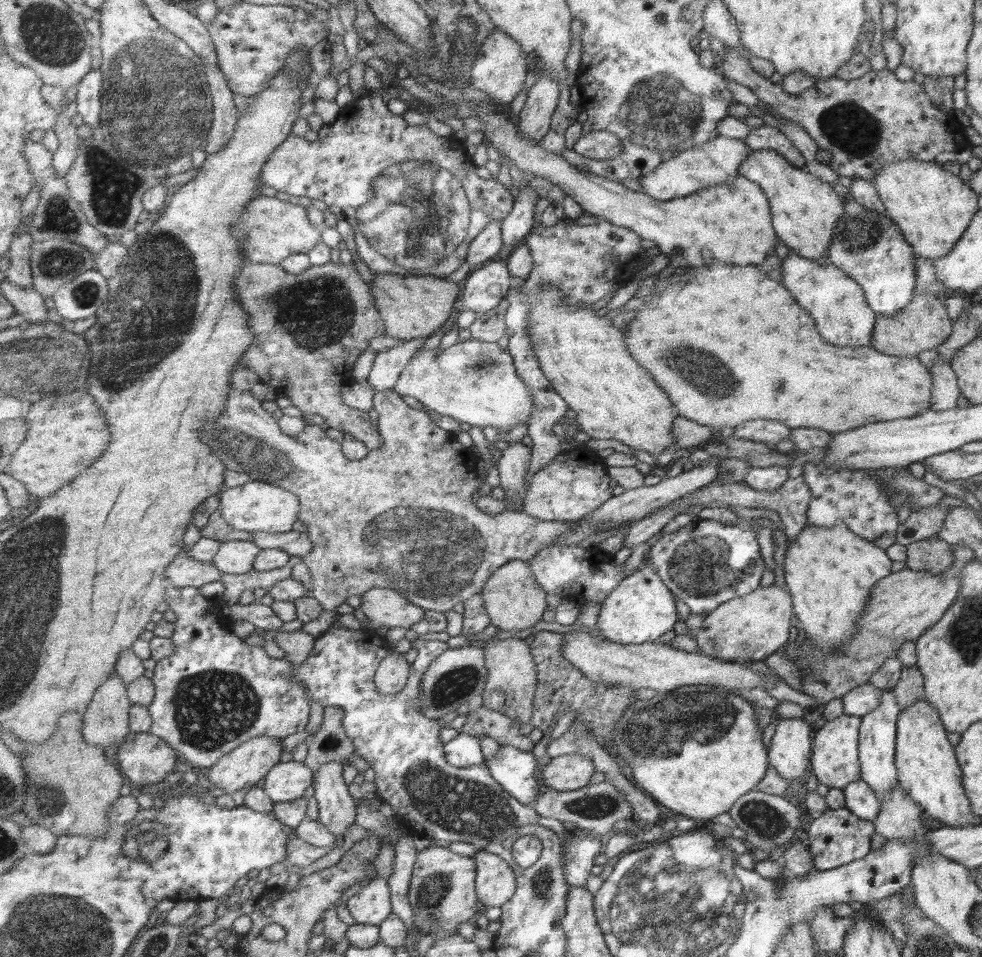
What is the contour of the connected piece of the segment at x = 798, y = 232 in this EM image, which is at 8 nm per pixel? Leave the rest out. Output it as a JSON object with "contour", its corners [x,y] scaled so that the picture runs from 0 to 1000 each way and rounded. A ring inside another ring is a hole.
{"contour":[[[766,157],[753,170],[753,183],[774,194],[783,212],[785,236],[793,249],[805,262],[824,272],[840,271],[841,259],[847,248],[847,240],[858,226],[858,206],[849,202],[844,192],[836,190],[818,176],[808,175],[791,159]]]}

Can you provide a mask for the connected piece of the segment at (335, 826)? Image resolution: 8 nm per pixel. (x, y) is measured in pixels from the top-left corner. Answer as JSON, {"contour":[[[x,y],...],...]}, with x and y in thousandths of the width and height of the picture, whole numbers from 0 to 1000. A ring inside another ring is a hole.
{"contour":[[[337,796],[320,809],[320,834],[324,836],[326,858],[348,876],[349,869],[363,859],[365,836],[355,830],[349,815],[349,798]]]}

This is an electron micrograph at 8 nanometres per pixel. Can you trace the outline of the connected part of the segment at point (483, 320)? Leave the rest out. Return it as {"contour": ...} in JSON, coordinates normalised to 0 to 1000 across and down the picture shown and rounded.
{"contour":[[[516,309],[502,324],[485,327],[485,333],[478,341],[480,353],[490,357],[508,357],[512,349],[518,347],[515,340],[515,328],[519,317]]]}

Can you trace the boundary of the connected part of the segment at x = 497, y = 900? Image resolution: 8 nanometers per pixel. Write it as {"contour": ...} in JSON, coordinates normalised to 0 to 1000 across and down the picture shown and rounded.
{"contour":[[[486,887],[482,897],[486,902],[485,931],[491,949],[511,949],[525,934],[524,905],[493,887]]]}

